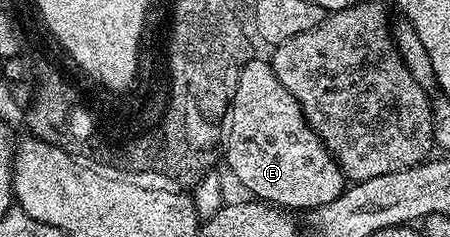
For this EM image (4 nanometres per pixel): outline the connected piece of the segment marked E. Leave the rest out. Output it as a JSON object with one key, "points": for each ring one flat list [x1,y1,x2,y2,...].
{"points":[[244,61,231,101,231,109,227,112,225,162,227,158,227,166,231,169,232,176,251,193,248,195,287,212,306,212,318,206,333,204,333,200,341,197,345,189,343,169,336,164,335,157,328,152,317,132,307,123,301,104,297,104,297,100,277,80,270,61,255,61]]}

